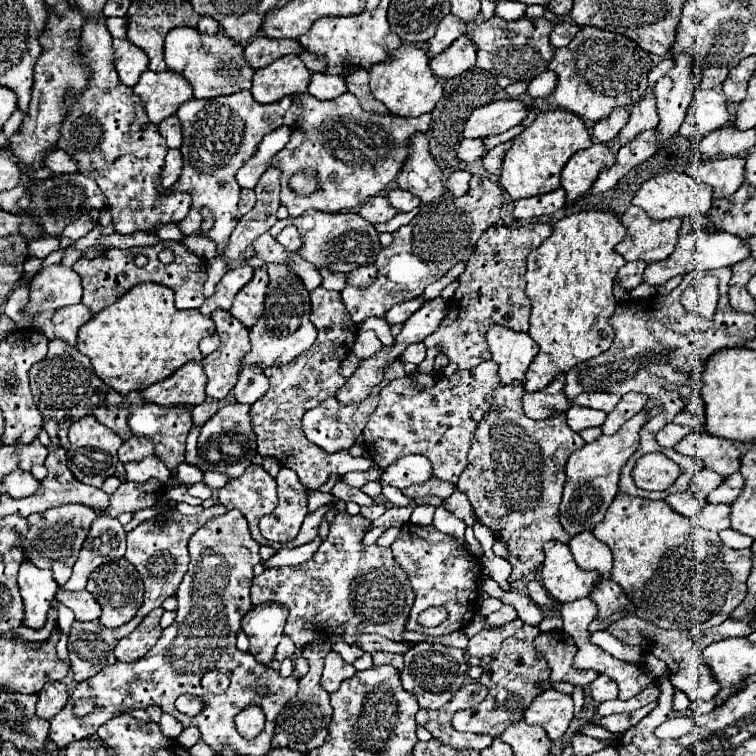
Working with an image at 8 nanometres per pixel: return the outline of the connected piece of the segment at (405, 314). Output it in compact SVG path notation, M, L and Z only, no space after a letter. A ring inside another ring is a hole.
M414 298L414 300L410 300L410 302L404 302L404 304L396 304L392 310L388 310L386 312L386 316L384 316L384 320L388 322L388 324L402 324L402 322L406 322L422 304L426 302L426 298Z

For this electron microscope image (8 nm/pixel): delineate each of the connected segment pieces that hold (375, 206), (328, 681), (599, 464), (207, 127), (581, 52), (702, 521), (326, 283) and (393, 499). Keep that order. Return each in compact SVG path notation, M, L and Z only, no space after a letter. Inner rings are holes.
M374 196L374 198L368 198L362 208L360 208L360 216L366 218L368 222L372 224L378 224L378 222L388 222L390 218L394 218L396 210L394 206L390 206L390 202L386 202L384 196Z
M330 650L330 652L326 654L326 658L324 658L322 688L332 694L334 690L338 690L338 686L342 684L342 680L354 676L354 672L356 672L356 668L354 668L352 664L344 662L340 654L336 654L334 650Z
M640 410L638 416L630 418L616 434L612 436L602 434L598 440L584 444L580 450L572 452L566 466L566 484L564 484L562 504L560 504L560 524L566 528L570 536L582 530L594 530L594 526L604 518L608 506L618 494L620 468L636 452L638 432L646 422L648 422L648 412Z
M242 90L230 96L218 96L210 100L188 100L184 102L176 116L182 122L184 144L180 148L184 158L184 168L172 190L184 190L192 194L192 208L188 218L178 222L182 234L200 234L200 208L210 208L216 216L214 226L206 232L210 240L216 242L216 256L222 258L228 238L236 228L242 214L238 212L240 186L234 178L238 166L242 166L258 148L264 134L276 130L284 124L284 114L290 108L290 98L282 98L274 104L258 104L250 92Z
M582 28L568 46L556 50L548 68L558 74L556 92L548 96L548 102L584 120L598 122L606 118L612 108L634 106L648 92L648 72L652 64L650 54L630 38L600 28Z
M706 504L694 522L714 532L730 528L730 504Z
M320 270L320 276L322 276L322 288L338 290L338 292L346 288L346 274L330 272L330 270Z
M384 486L382 494L384 494L384 498L386 498L390 504L394 504L394 506L408 506L408 504L412 504L410 498L406 498L398 488L392 488L392 486Z

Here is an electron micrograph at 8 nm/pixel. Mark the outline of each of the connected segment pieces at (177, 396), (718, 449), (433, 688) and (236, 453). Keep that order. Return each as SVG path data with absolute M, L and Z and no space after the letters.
M188 362L166 380L146 388L142 396L146 400L152 400L164 406L170 406L170 404L196 406L196 404L202 404L206 398L204 386L206 386L206 374L204 374L202 362Z
M706 432L688 434L674 446L674 450L684 456L700 458L706 468L722 476L730 476L740 468L740 450L734 442L710 436Z
M416 644L412 650L404 654L406 668L400 672L402 686L412 692L420 704L420 708L440 708L460 690L466 680L468 662L464 650L444 646L444 644Z
M228 404L220 408L200 430L198 454L210 468L228 474L230 478L242 476L244 470L252 464L252 458L256 456L256 438L250 426L250 406Z

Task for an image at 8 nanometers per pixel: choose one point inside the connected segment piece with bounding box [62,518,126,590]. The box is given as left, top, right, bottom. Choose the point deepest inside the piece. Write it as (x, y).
(106, 541)

